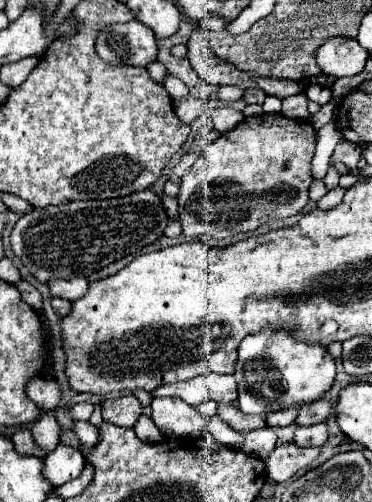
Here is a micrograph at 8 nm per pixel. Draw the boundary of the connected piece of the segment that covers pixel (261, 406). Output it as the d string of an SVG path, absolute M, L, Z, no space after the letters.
M262 329L262 333L248 335L238 347L236 385L238 407L248 415L268 415L292 407L304 407L322 399L334 385L334 359L322 345L308 345L290 337L286 329Z

